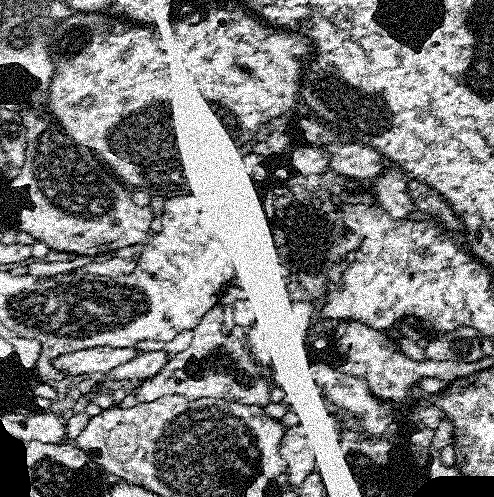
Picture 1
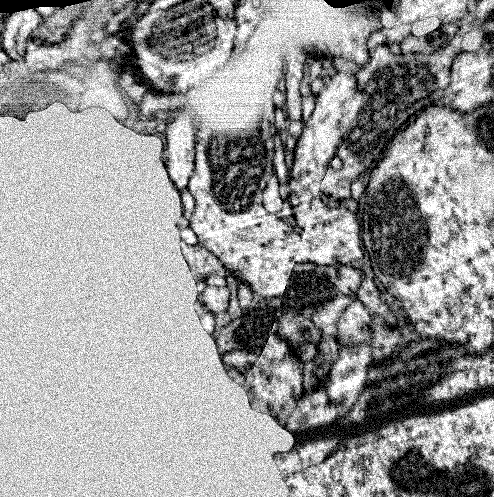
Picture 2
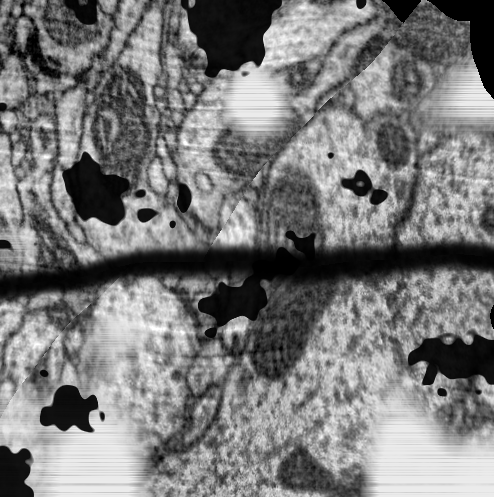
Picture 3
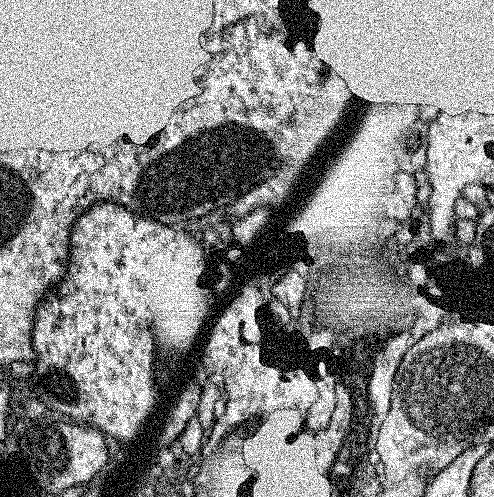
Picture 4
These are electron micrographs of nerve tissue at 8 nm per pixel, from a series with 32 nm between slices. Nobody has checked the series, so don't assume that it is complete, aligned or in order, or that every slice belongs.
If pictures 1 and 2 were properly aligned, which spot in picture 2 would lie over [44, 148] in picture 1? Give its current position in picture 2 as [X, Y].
[412, 73]

